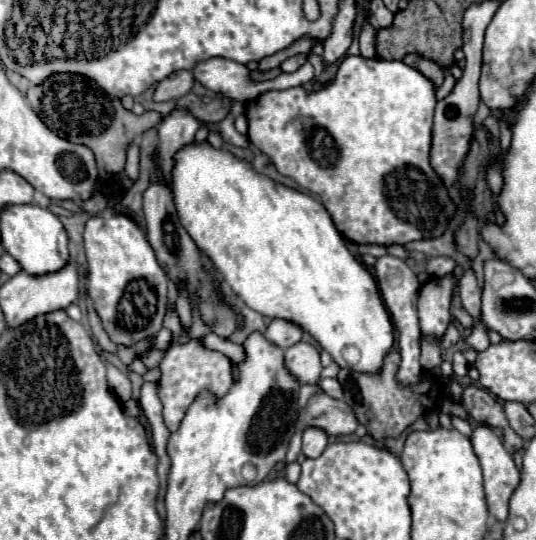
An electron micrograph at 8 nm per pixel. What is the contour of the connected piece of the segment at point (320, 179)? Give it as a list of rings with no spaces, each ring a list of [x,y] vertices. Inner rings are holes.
[[[345,56],[345,60],[341,62],[337,76],[333,80],[331,86],[327,86],[321,92],[307,92],[303,86],[297,88],[289,88],[289,90],[271,90],[265,92],[261,96],[257,96],[255,100],[249,100],[245,104],[245,118],[249,124],[249,140],[271,158],[271,162],[275,164],[277,172],[283,176],[291,176],[299,186],[303,186],[305,190],[317,194],[323,202],[323,206],[327,208],[335,228],[351,242],[355,244],[379,244],[379,246],[391,246],[391,244],[407,244],[413,240],[423,240],[423,238],[433,238],[439,236],[449,218],[455,212],[455,206],[447,194],[447,188],[443,188],[443,182],[439,180],[439,176],[435,176],[431,164],[429,164],[429,148],[431,148],[431,124],[433,124],[433,110],[435,110],[435,88],[433,84],[415,68],[403,64],[403,62],[389,62],[389,60],[379,60],[379,58],[363,58],[363,56]]]

